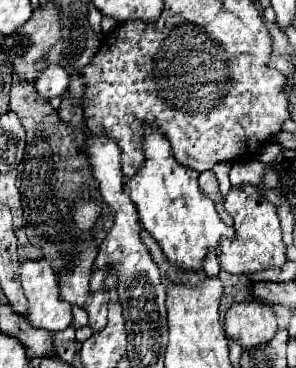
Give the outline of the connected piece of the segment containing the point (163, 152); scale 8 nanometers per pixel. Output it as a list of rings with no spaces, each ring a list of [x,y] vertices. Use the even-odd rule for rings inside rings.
[[[146,124],[142,134],[144,164],[134,176],[130,176],[130,180],[124,184],[124,190],[128,190],[128,196],[138,210],[140,222],[162,246],[170,264],[186,270],[202,270],[206,252],[212,248],[216,250],[222,236],[234,238],[234,228],[220,220],[214,202],[202,194],[198,186],[200,174],[176,162],[164,132],[158,126]]]

